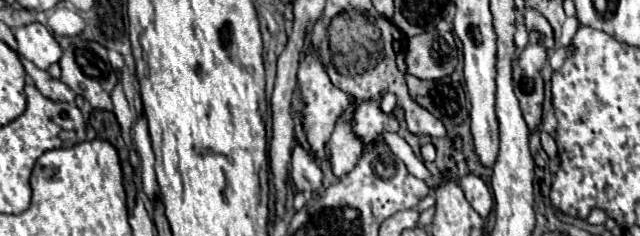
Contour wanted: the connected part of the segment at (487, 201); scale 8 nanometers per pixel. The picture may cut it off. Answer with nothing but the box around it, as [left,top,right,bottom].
[460,174,494,218]

